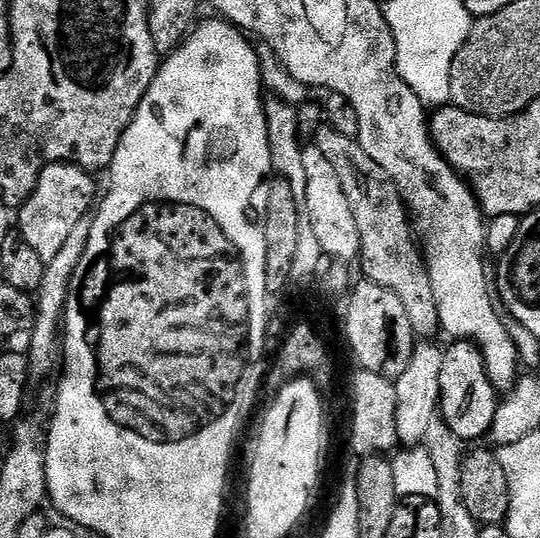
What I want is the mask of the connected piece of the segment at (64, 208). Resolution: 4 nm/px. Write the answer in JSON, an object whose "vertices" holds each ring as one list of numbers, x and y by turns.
{"vertices":[[50,164,45,166,45,170,41,170,33,194,24,202,22,208,18,209,17,231,23,235,25,242,29,242,29,246,33,246,36,254,41,254,44,262,57,258,57,253,61,246,65,246,73,226,88,219,96,203,95,184,91,180,94,180,92,173,77,167,76,164]]}

